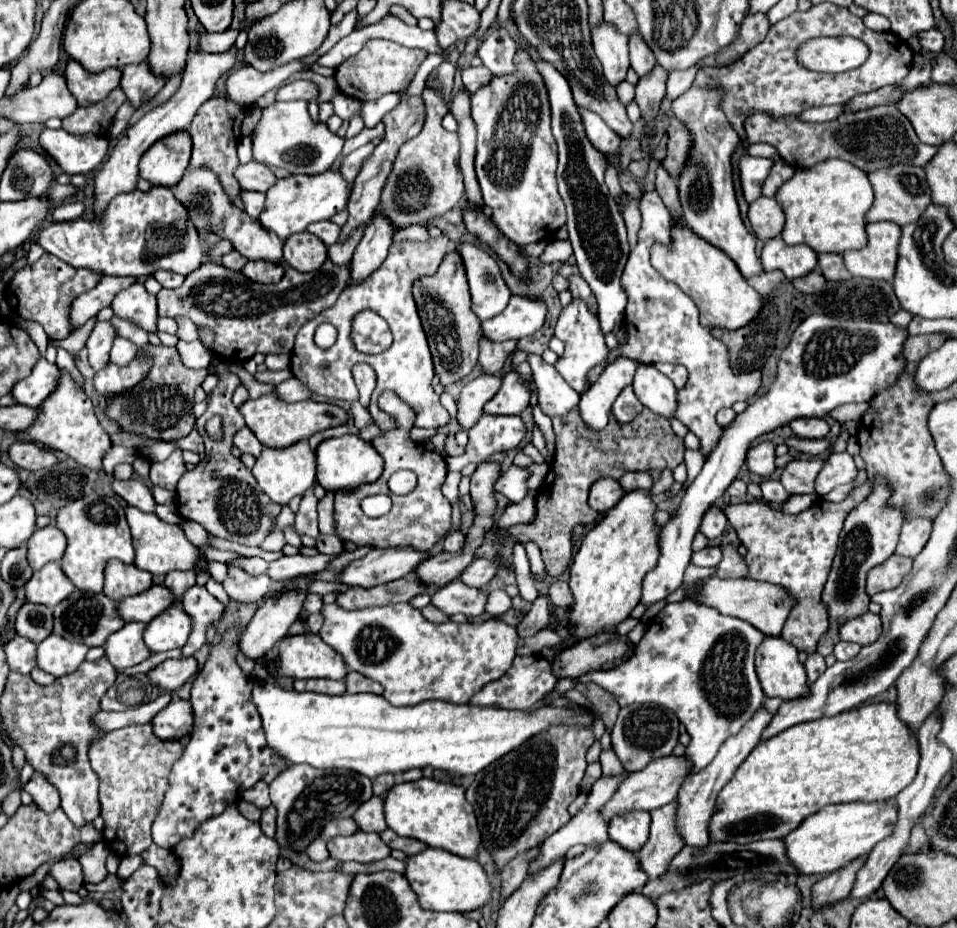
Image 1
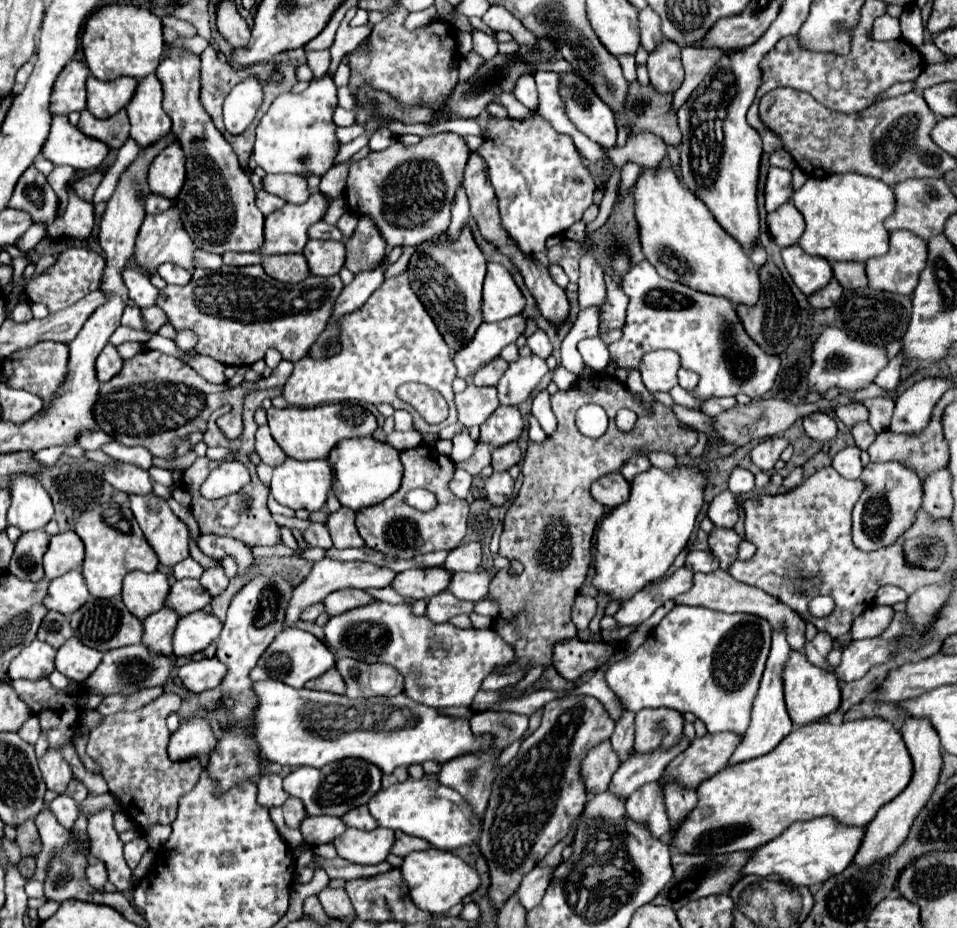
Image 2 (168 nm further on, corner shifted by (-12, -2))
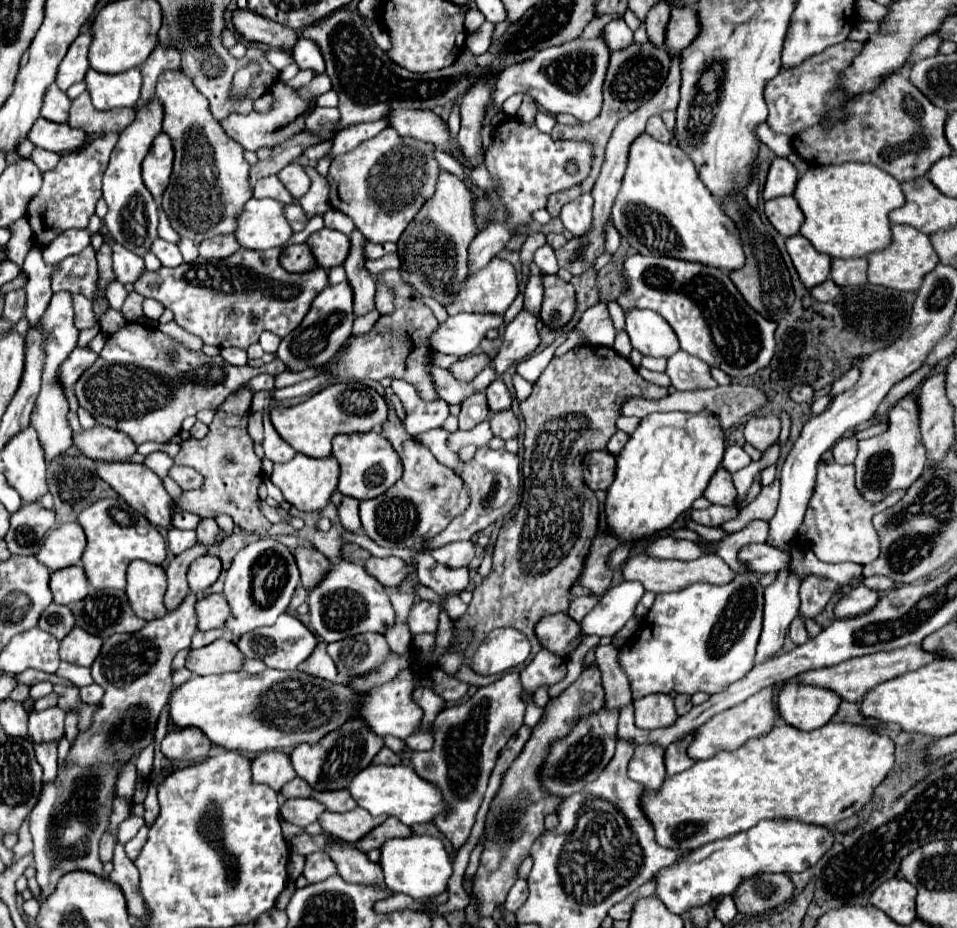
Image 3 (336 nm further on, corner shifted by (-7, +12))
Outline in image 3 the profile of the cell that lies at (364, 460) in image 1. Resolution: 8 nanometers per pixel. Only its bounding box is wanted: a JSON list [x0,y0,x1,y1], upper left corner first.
[333,432,403,500]

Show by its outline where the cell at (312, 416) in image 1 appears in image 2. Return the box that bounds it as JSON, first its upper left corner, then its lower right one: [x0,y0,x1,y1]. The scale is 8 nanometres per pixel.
[268,404,376,460]

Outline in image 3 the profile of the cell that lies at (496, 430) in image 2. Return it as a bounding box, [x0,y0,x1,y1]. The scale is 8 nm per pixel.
[485,376,511,412]

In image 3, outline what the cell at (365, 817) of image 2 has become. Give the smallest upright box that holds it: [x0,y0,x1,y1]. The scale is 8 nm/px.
[313,790,357,812]

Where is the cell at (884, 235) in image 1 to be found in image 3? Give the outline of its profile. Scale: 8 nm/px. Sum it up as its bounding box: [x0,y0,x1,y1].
[869,224,939,292]

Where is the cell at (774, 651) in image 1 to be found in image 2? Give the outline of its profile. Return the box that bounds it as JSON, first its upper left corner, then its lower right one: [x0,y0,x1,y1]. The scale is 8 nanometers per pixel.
[784,650,840,724]

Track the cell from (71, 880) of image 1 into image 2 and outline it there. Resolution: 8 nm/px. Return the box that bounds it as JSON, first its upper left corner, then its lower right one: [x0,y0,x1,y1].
[86,856,108,888]

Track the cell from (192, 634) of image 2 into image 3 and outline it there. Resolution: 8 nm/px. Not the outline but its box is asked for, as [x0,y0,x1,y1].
[195,594,231,630]

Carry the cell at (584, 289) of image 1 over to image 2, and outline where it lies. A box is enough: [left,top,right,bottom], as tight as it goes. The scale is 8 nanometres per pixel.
[560,258,578,282]

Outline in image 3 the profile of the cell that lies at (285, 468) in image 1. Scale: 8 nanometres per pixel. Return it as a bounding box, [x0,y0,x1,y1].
[271,454,339,512]

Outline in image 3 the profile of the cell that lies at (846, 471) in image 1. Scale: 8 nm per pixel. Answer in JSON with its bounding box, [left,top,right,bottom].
[831,438,857,464]

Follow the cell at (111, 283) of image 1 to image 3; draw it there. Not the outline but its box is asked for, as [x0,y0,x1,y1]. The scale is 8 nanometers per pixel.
[73,294,95,330]

